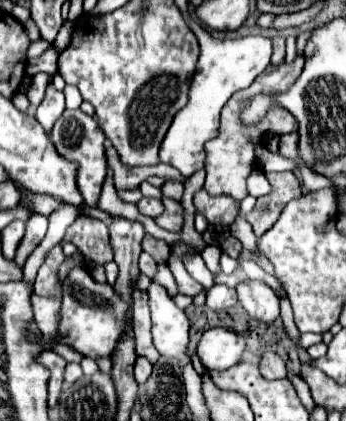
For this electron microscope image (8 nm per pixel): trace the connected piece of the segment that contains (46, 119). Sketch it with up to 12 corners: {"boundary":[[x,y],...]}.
{"boundary":[[49,84],[35,118],[51,136],[65,110],[63,92]]}

